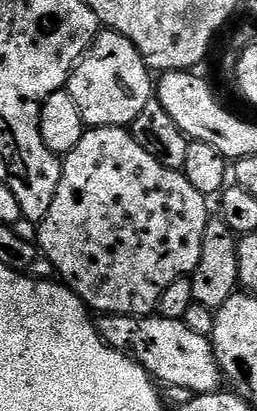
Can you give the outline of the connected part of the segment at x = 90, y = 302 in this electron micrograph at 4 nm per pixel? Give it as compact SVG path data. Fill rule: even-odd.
M93 126L85 129L82 140L78 140L78 145L69 154L63 155L58 188L54 192L54 200L50 203L50 212L46 212L46 216L38 223L40 227L38 245L40 251L50 260L50 264L54 264L59 281L69 290L73 290L89 311L100 316L121 314L127 318L143 318L151 315L159 307L162 292L166 292L166 288L170 288L174 280L189 277L194 272L202 256L202 236L210 221L208 202L206 195L198 192L198 188L194 188L194 184L190 184L190 180L186 180L181 171L166 168L166 164L158 164L158 160L154 160L154 156L150 156L150 152L146 152L146 148L142 148L142 144L134 140L132 133L125 127Z

